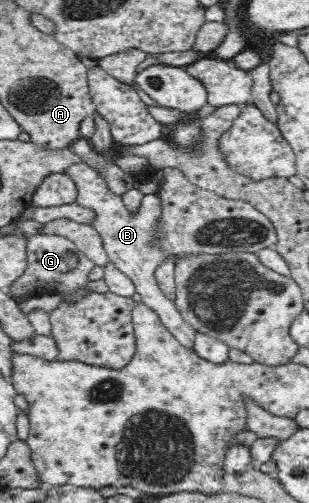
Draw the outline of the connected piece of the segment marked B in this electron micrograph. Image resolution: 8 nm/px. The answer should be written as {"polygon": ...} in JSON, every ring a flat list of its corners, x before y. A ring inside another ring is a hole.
{"polygon":[[82,161,71,164,68,176,74,181,76,198,74,203,95,212,94,222,90,225,102,239,102,246,107,258,116,266,116,269,132,279,137,293,142,297,142,303,158,313,163,325,178,339,182,345,193,348,197,330,186,322,182,313,177,309,175,302,170,301,158,287,155,271,165,262,167,254,162,253,154,246,154,230,161,213,161,202,156,194,143,196,139,207,130,211,123,198,112,194,107,188,105,180]]}

